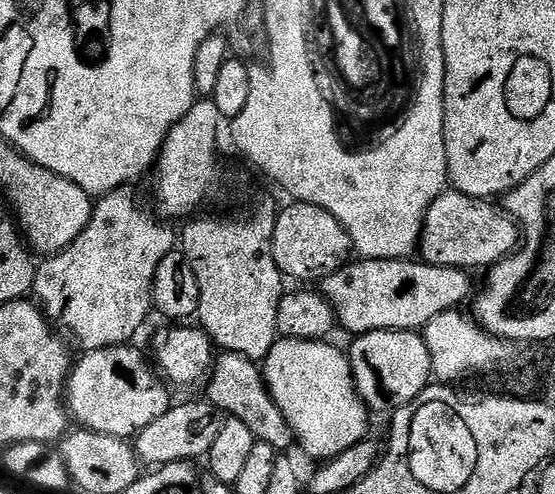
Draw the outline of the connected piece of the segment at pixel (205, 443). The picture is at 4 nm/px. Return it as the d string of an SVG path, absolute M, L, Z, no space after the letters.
M208 399L189 400L186 404L174 403L163 414L151 422L142 432L135 437L135 449L137 458L145 466L160 466L162 464L174 464L180 460L197 462L208 457L211 446L215 446L215 438L219 438L219 430L223 423L223 414Z

